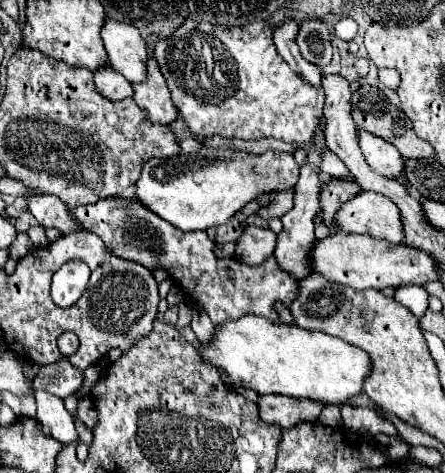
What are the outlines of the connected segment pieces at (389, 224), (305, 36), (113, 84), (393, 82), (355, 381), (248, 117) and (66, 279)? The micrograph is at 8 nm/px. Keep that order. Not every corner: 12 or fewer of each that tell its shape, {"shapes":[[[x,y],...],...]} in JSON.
{"shapes":[[[372,191],[338,211],[344,233],[400,243],[398,205]],[[310,17],[298,31],[302,57],[318,67],[332,61],[324,21]],[[110,67],[94,73],[96,91],[110,101],[134,95],[132,85]],[[380,69],[380,81],[398,89],[400,73],[396,69]],[[248,315],[202,349],[256,393],[350,405],[370,355]],[[186,21],[154,59],[200,139],[310,141],[324,89],[266,21]],[[64,263],[52,279],[52,299],[66,307],[88,285],[86,263]]]}

